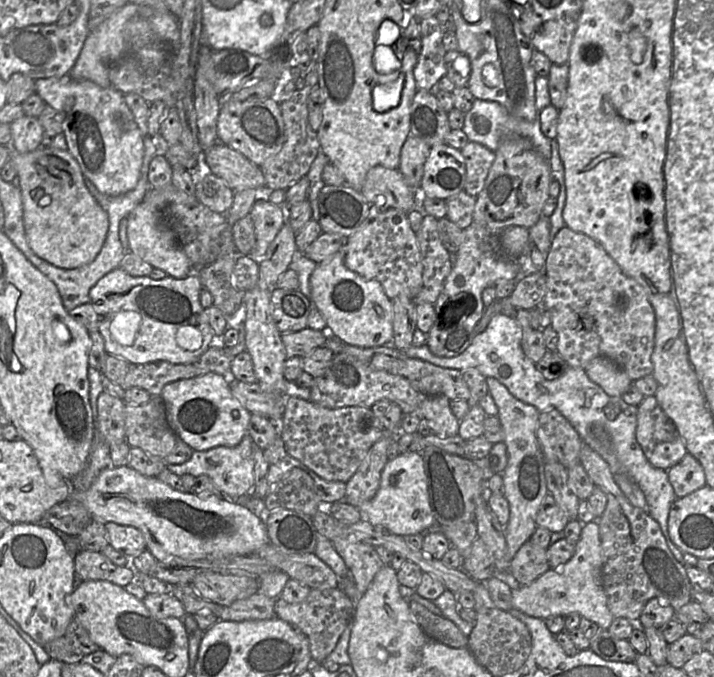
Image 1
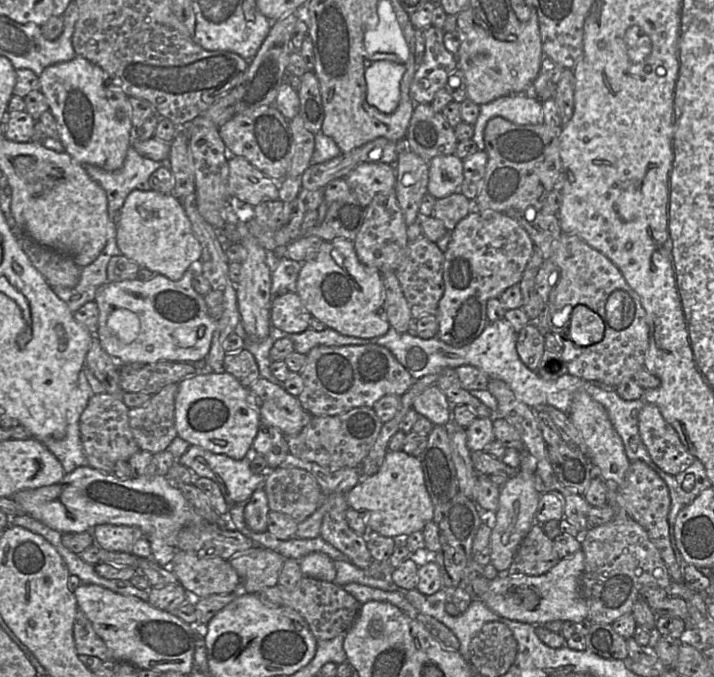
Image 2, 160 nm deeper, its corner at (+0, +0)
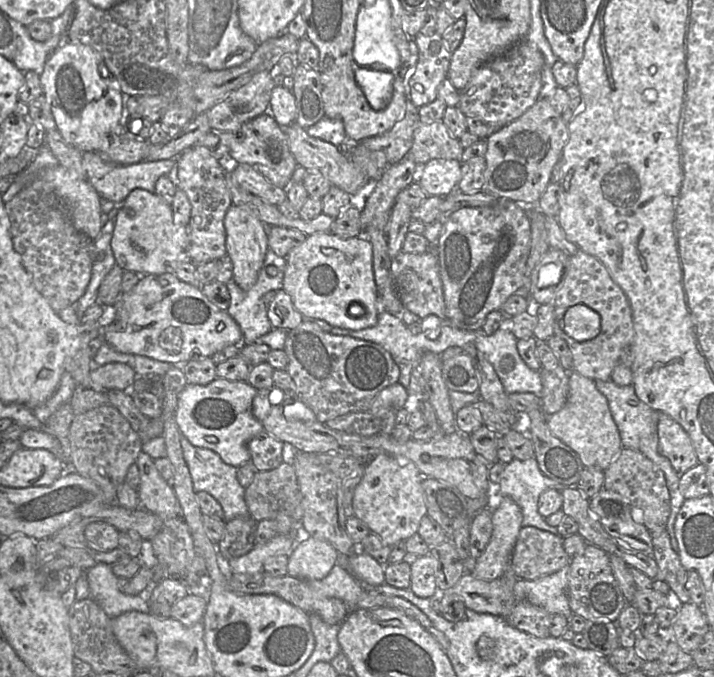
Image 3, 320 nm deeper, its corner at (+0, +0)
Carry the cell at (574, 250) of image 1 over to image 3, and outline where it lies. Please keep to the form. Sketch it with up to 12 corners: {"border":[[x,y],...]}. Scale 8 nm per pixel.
{"border":[[596,257],[568,258],[550,304],[554,320],[583,304],[592,340],[563,339],[573,370],[611,380],[634,337],[630,303]]}

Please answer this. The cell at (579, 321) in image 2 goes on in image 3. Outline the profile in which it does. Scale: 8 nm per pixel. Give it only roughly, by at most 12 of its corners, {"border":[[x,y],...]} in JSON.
{"border":[[586,305],[569,307],[564,332],[577,342],[594,339],[601,319]]}

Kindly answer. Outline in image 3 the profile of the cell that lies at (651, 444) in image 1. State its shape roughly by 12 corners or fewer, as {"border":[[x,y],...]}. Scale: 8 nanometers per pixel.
{"border":[[659,414],[659,452],[680,475],[698,464],[683,427]]}

